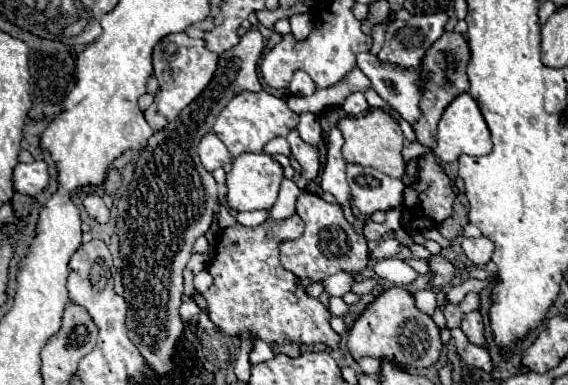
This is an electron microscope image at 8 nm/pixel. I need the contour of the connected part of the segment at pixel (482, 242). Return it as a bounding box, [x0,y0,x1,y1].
[462,236,494,266]

